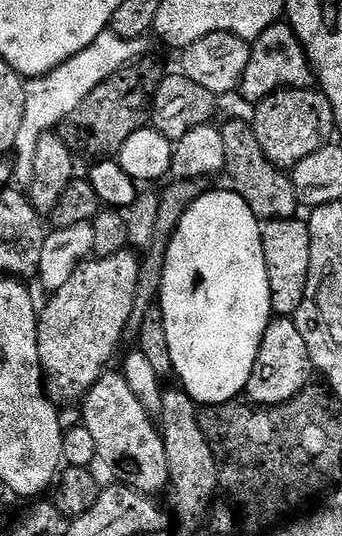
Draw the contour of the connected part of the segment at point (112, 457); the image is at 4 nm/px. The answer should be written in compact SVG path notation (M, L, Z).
M105 372L92 385L82 399L83 425L90 428L94 436L94 448L99 465L104 465L113 474L117 483L141 490L149 496L159 495L159 490L167 491L168 465L164 438L160 435L153 415L130 392L123 373Z

